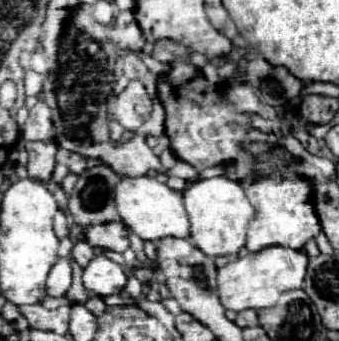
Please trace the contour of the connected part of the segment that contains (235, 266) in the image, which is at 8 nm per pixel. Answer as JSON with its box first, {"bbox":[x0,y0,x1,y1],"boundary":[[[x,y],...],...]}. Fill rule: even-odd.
{"bbox":[217,247,309,313],"boundary":[[[267,247],[257,253],[247,253],[243,257],[231,257],[217,271],[217,293],[221,307],[233,313],[241,313],[245,309],[273,309],[283,293],[301,287],[301,281],[307,273],[307,263],[309,257],[303,251],[283,247]]]}

